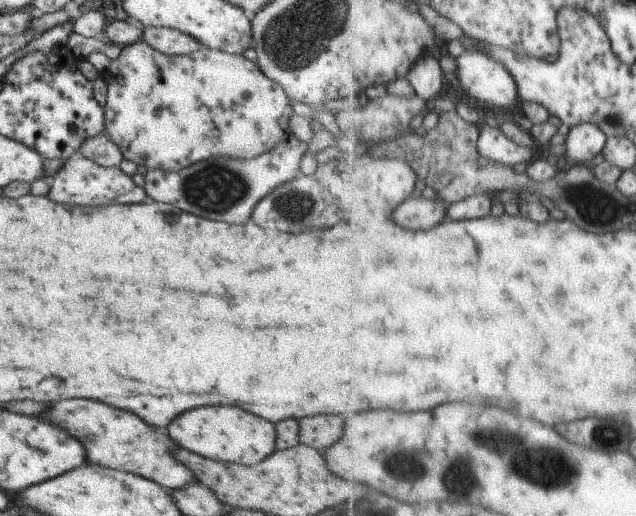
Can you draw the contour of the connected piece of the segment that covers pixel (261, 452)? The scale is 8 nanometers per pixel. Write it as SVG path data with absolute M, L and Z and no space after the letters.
M207 406L189 410L185 416L179 414L179 418L167 426L167 434L177 446L227 464L254 465L275 449L275 432L267 420L231 406Z

